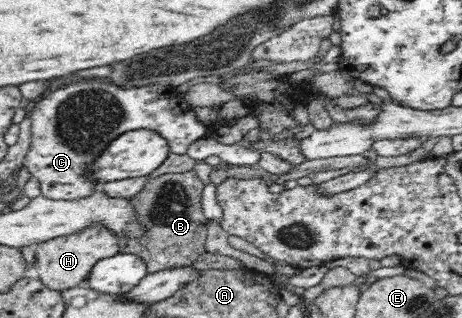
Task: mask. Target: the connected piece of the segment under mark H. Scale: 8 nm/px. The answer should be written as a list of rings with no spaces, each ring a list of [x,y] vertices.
[[[91,229],[69,236],[52,238],[33,246],[36,250],[35,264],[28,265],[28,272],[51,290],[61,291],[81,284],[91,277],[92,268],[104,258],[119,253],[119,238],[109,230]]]

